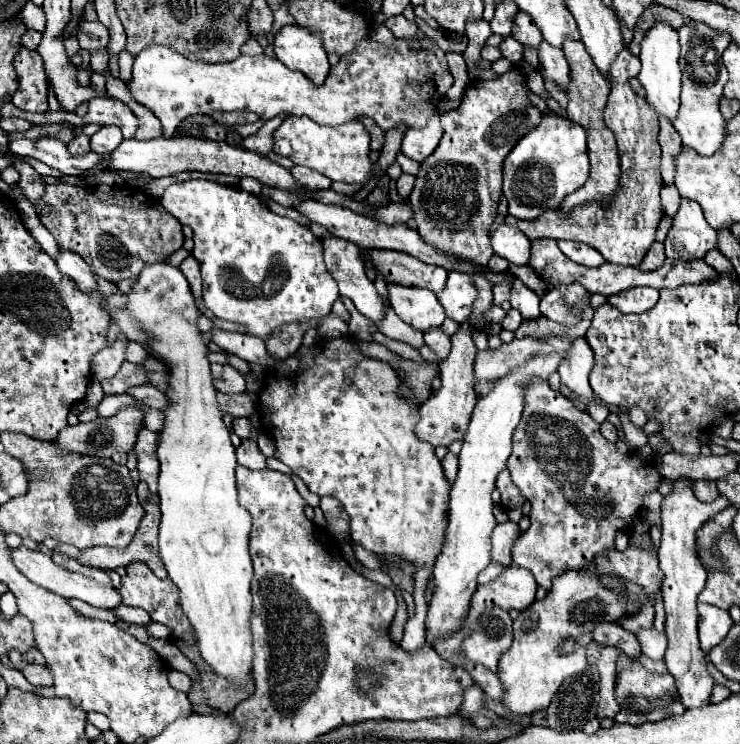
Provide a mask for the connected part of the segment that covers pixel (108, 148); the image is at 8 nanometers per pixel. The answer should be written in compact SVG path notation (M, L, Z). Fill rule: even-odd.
M103 126L91 136L91 150L97 154L109 154L123 142L123 136L117 126Z

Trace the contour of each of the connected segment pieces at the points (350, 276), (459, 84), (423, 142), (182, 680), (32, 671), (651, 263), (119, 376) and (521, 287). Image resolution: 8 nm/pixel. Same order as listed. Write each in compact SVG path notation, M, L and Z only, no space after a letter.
M327 236L323 238L323 252L325 252L325 260L327 260L327 270L331 272L331 276L335 276L337 284L339 284L339 292L341 296L347 296L353 300L355 308L367 316L369 320L373 320L375 324L381 322L381 318L385 316L389 304L387 304L387 298L383 298L375 284L365 276L365 270L363 270L363 256L361 256L361 248L351 244L347 240L339 240L335 236Z
M447 52L446 60L449 71L454 78L453 85L446 92L447 100L455 100L463 96L469 84L468 68L460 53Z
M433 112L425 128L409 128L405 132L401 152L415 162L423 162L423 158L437 148L441 136L443 136L443 128L439 124L439 114Z
M177 670L169 672L169 684L175 690L181 690L181 692L189 692L191 690L191 678L187 674L183 674L183 672L177 672Z
M27 664L23 668L23 676L33 684L33 686L51 686L51 672L43 664Z
M655 242L655 244L649 248L649 252L647 252L647 256L643 258L643 262L641 262L639 268L643 268L643 270L655 270L655 268L659 268L659 266L663 264L663 260L665 260L663 242Z
M128 361L123 362L121 370L113 378L102 380L101 385L105 396L109 394L122 394L134 386L140 386L148 383L147 372L143 366Z
M515 280L515 292L511 292L511 304L521 312L525 320L535 320L541 316L539 312L539 296L529 290L521 280Z

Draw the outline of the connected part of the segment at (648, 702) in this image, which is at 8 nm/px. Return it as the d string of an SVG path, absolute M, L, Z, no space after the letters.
M627 656L619 660L619 680L617 680L617 700L621 704L619 716L615 716L615 722L627 722L633 726L645 724L645 722L657 722L675 714L683 714L687 708L681 702L681 696L677 692L675 678L671 674L667 676L653 676L651 672L639 668L639 664L631 664Z

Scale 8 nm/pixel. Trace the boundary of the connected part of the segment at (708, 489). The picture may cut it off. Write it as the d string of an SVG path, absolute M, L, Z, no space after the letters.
M699 480L699 500L701 502L711 502L719 496L719 490L713 480Z

